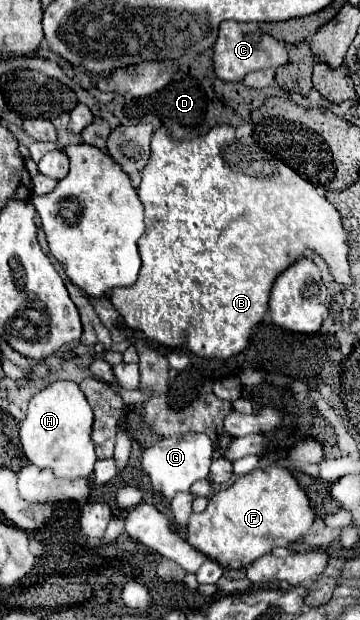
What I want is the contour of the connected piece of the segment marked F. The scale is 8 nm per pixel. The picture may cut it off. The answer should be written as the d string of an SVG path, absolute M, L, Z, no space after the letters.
M264 465L210 497L206 511L190 517L186 541L224 569L242 569L270 553L272 547L286 547L288 543L298 541L308 529L312 549L327 547L340 537L343 528L327 526L326 516L317 516L314 520L306 493L286 467Z

